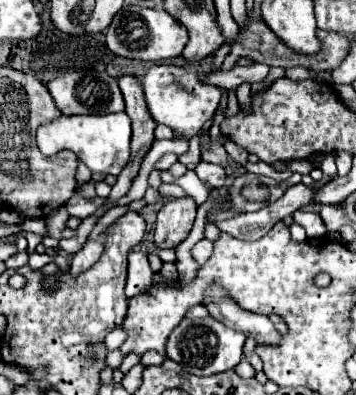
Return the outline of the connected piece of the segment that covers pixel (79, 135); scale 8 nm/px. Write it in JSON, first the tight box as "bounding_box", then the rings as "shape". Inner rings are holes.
{"bounding_box":[36,112,130,176],"shape":[[[126,112],[102,116],[60,116],[56,122],[42,124],[36,136],[38,148],[44,156],[54,154],[54,144],[72,150],[92,172],[118,176],[130,160],[130,118]]]}

